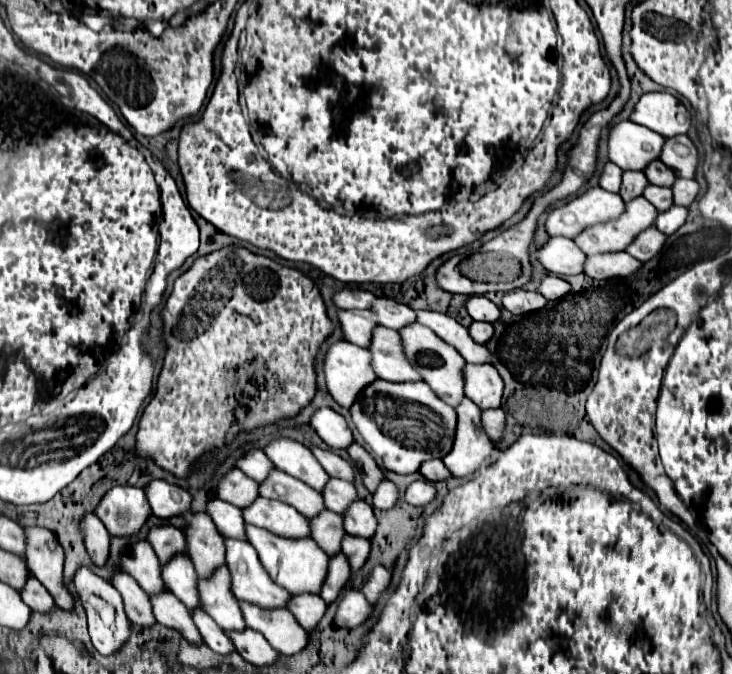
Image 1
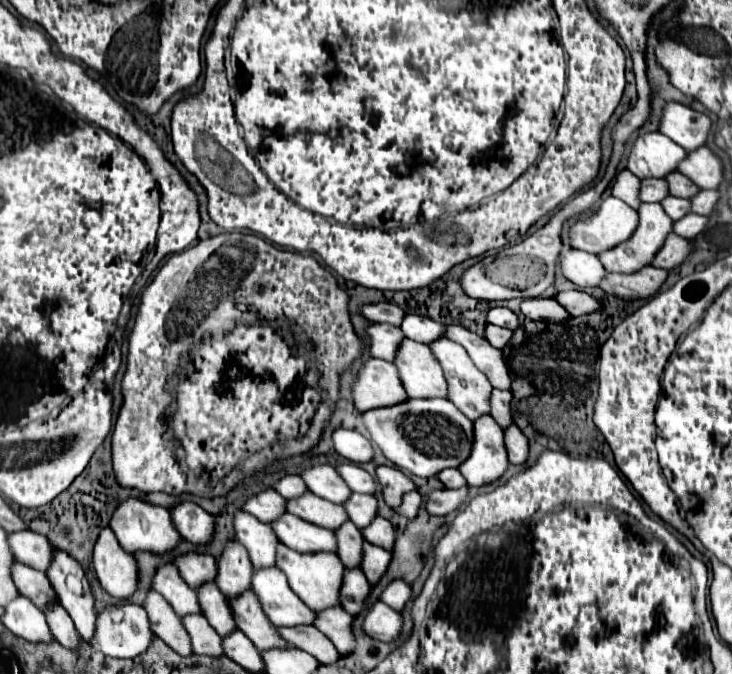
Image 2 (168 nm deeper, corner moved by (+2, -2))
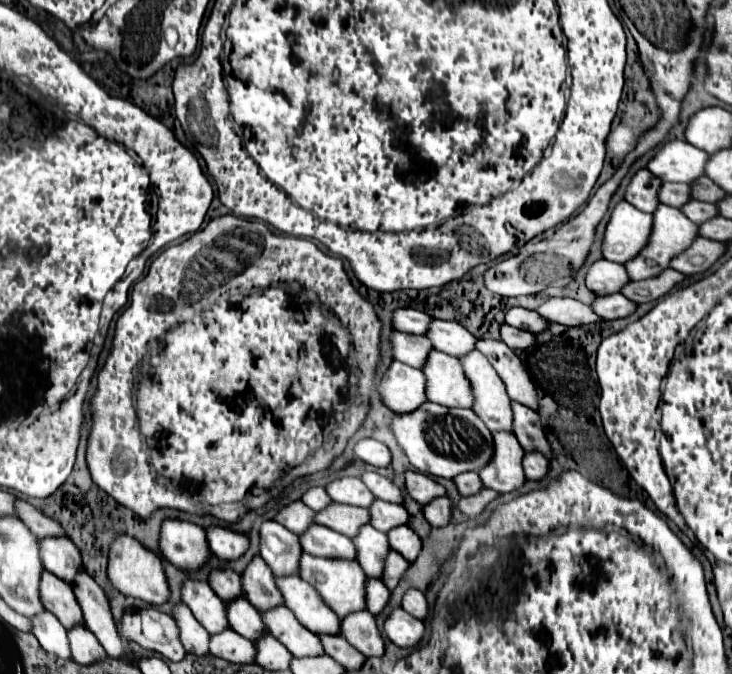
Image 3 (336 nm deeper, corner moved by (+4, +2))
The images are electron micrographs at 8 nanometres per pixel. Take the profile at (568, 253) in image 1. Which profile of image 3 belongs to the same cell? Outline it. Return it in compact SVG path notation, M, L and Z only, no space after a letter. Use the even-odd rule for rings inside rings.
M606 259L596 261L594 265L588 267L588 275L586 275L586 285L592 293L604 297L608 293L618 293L622 291L622 287L630 281L624 265L620 263L612 263Z

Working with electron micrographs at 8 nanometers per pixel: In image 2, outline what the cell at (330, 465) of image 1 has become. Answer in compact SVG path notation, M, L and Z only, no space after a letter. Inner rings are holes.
M342 461L334 469L346 481L346 485L356 493L374 493L378 489L378 483L376 483L374 475L366 473L362 467L358 467L352 461Z

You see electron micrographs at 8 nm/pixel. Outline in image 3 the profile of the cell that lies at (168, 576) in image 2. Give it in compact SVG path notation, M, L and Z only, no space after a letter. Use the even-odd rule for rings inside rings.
M188 579L182 587L182 599L200 621L200 625L204 625L212 635L230 629L224 601L216 597L216 593L212 593L212 587L208 583Z

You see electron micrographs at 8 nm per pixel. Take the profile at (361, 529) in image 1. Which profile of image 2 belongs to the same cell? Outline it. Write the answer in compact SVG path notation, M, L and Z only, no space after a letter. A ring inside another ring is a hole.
M374 517L374 521L370 521L366 529L360 529L360 533L368 543L378 545L382 549L390 551L394 545L394 527L384 517Z

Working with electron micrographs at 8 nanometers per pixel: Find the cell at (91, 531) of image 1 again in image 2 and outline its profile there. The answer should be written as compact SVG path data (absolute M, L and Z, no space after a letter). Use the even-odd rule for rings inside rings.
M104 527L102 533L98 535L98 541L94 545L94 557L92 557L92 563L94 563L94 571L98 575L98 581L100 585L104 587L104 591L108 591L112 597L116 599L128 599L134 589L136 589L136 561L130 553L126 553L120 545L118 545L118 539L116 535Z

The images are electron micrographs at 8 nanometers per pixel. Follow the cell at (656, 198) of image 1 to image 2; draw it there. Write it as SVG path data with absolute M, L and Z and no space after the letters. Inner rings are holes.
M668 195L666 199L662 199L660 205L662 205L662 209L666 211L666 215L672 221L684 217L690 211L690 201L688 199L678 199L678 197L672 197L672 195Z

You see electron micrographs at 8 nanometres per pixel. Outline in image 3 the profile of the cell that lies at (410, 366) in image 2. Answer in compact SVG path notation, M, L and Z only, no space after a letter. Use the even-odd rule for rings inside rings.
M432 351L424 365L428 401L444 407L472 407L472 385L464 377L460 361L442 351Z

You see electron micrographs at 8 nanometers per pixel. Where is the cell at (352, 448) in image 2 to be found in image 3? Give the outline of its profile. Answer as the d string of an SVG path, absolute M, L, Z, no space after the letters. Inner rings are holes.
M360 439L354 447L354 453L358 459L362 459L374 467L388 467L392 463L392 455L390 455L388 447L374 439Z

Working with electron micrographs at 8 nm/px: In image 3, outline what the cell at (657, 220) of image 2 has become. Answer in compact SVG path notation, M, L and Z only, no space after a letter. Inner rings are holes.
M658 205L656 213L654 213L652 237L650 237L646 249L642 249L642 253L638 257L634 257L632 261L626 263L628 275L632 277L632 281L658 277L662 271L666 271L670 267L672 257L676 257L676 253L688 249L688 245L692 245L692 241L696 237L698 237L698 225L688 221L688 217L684 217L684 213L680 213L680 209L668 207L668 205Z

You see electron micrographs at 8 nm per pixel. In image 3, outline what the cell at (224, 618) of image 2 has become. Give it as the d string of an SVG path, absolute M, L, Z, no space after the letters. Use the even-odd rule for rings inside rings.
M236 599L236 601L226 603L226 607L228 607L230 627L236 633L240 633L242 637L258 641L260 637L264 637L268 633L266 625L264 625L264 621L260 617L260 611L254 605L248 605L248 601Z

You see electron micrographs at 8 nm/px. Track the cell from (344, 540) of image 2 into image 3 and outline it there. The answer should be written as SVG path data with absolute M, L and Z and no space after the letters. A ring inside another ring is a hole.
M364 525L354 539L354 545L358 549L358 563L366 575L380 579L380 573L384 573L384 557L388 557L388 549L392 549L386 533L372 529L372 525Z

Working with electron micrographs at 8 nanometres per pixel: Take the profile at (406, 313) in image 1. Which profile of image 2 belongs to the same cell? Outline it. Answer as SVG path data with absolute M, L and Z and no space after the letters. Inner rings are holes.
M406 315L400 323L400 329L408 339L414 339L418 343L430 343L430 341L442 337L442 331L444 331L442 323L436 323L428 317L420 317L420 315Z

